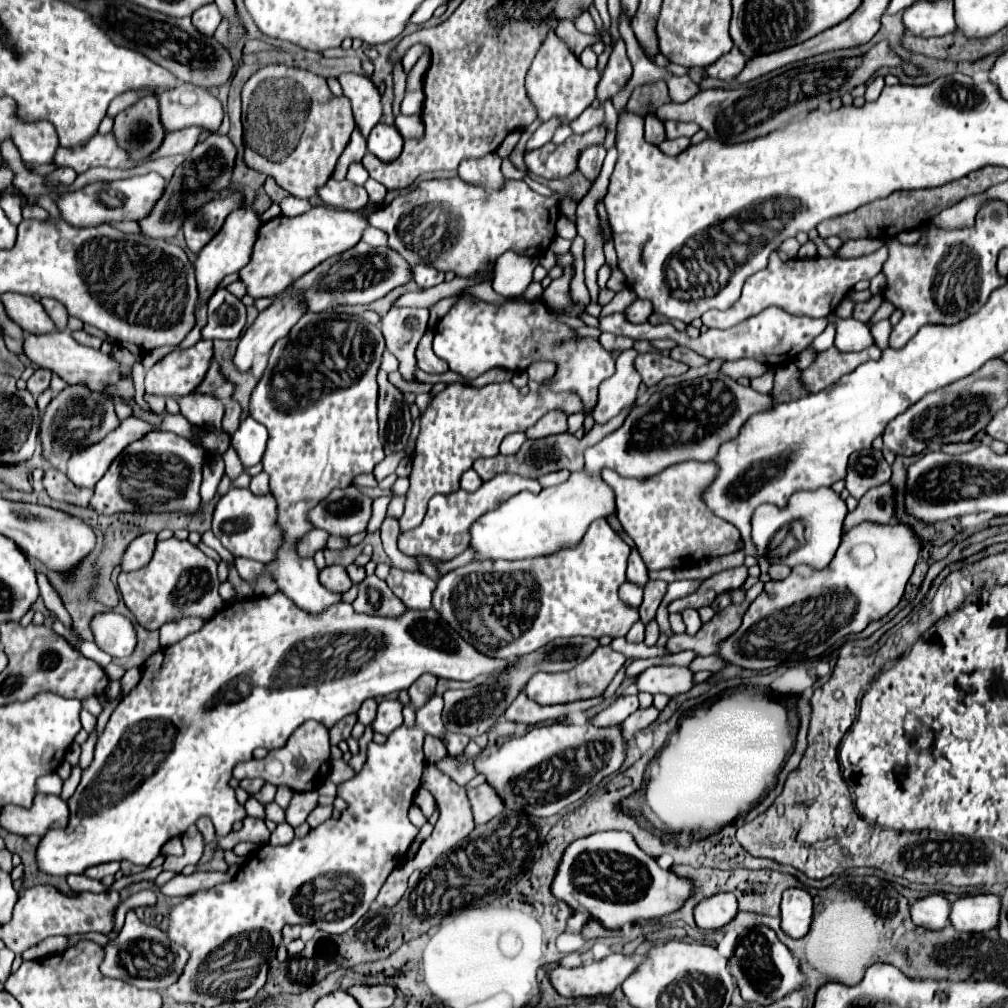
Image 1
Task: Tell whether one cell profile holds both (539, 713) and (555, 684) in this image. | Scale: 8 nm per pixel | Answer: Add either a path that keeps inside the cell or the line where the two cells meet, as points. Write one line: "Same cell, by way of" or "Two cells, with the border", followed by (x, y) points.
Two cells, with the border (523, 692), (530, 699), (533, 699), (533, 702), (545, 706), (572, 704), (576, 701), (602, 696)

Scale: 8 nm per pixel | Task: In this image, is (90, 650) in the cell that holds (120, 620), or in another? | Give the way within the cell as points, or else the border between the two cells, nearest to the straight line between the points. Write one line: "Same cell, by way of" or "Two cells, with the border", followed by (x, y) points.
Two cells, with the border (93, 640), (94, 643), (96, 643), (96, 645), (98, 645), (98, 647), (102, 649), (102, 651), (105, 651), (109, 656), (112, 656), (113, 658)

